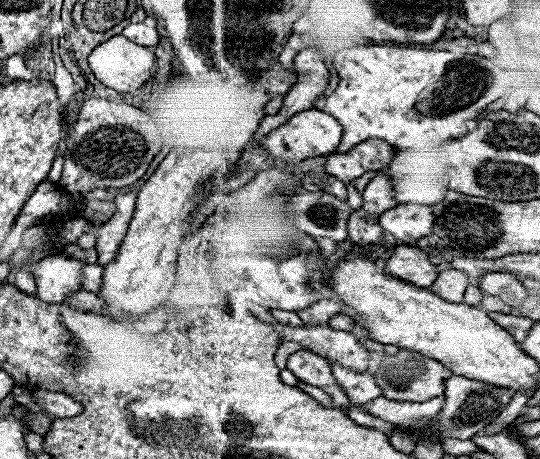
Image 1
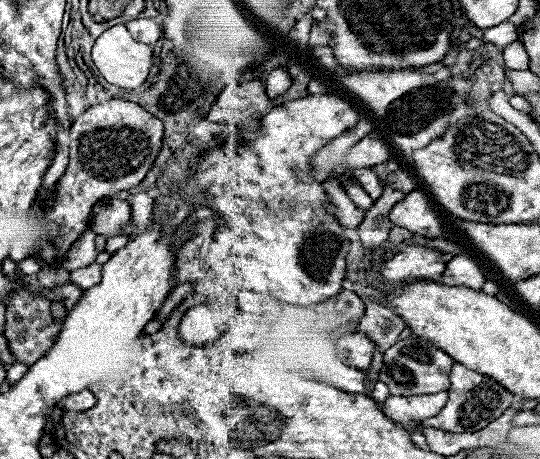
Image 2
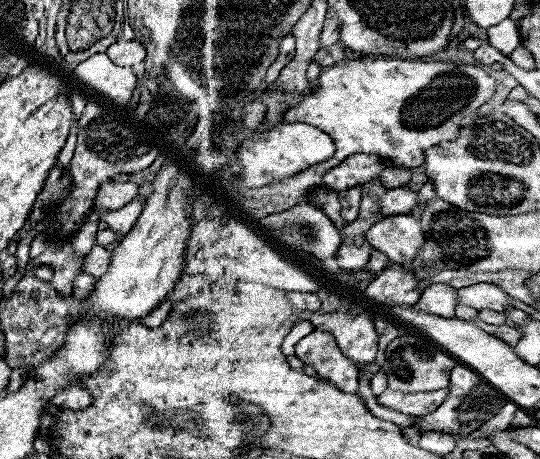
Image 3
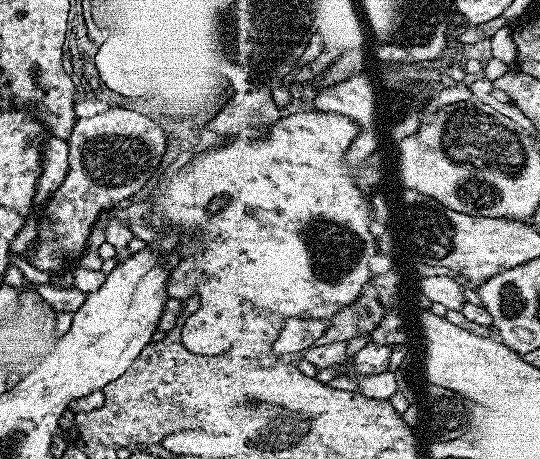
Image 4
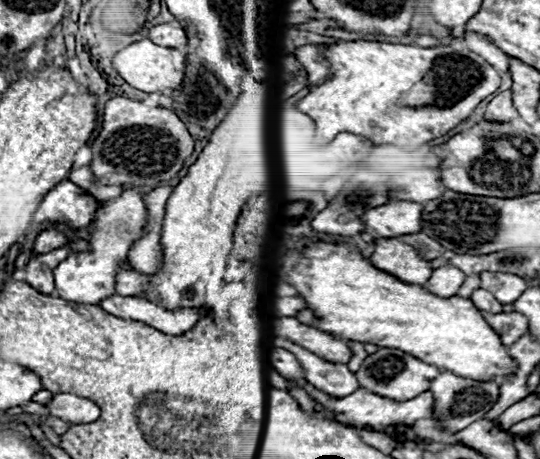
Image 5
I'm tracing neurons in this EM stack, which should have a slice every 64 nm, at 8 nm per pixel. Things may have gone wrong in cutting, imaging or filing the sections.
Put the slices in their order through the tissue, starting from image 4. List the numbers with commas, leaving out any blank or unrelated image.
4, 2, 3, 1, 5

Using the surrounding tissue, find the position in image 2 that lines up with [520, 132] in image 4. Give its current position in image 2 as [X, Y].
[528, 140]

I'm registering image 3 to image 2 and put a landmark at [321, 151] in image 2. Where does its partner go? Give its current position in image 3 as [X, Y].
[300, 174]

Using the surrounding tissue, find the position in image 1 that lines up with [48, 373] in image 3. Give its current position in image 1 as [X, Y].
[43, 380]

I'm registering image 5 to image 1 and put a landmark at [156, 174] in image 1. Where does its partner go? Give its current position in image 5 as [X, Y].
[185, 176]

